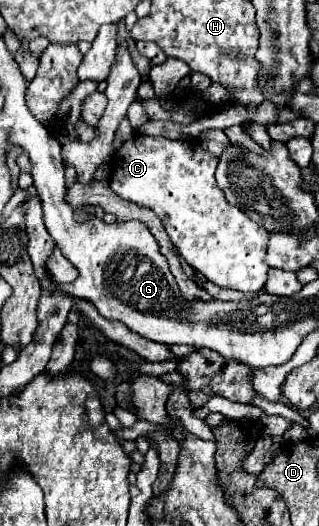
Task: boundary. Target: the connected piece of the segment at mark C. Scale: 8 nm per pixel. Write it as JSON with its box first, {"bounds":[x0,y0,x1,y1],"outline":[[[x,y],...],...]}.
{"bounds":[111,135,269,293],"outline":[[[133,135],[113,153],[111,189],[121,199],[155,211],[189,267],[221,287],[259,293],[269,271],[263,261],[269,233],[255,225],[241,209],[227,203],[217,187],[215,169],[217,157],[205,151],[199,141]]]}

